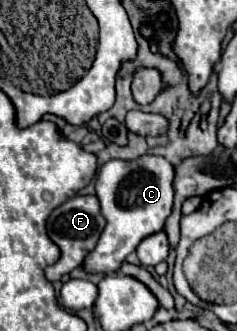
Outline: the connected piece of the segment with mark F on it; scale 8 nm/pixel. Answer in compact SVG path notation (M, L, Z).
M89 194L87 196L75 196L71 200L63 202L61 206L57 206L47 220L47 234L59 246L61 258L53 266L45 268L47 280L49 282L61 280L63 274L69 274L75 268L81 268L87 254L93 252L93 248L97 246L97 240L99 240L103 228L105 228L105 218L101 214L101 206L99 206L97 196L89 196Z

